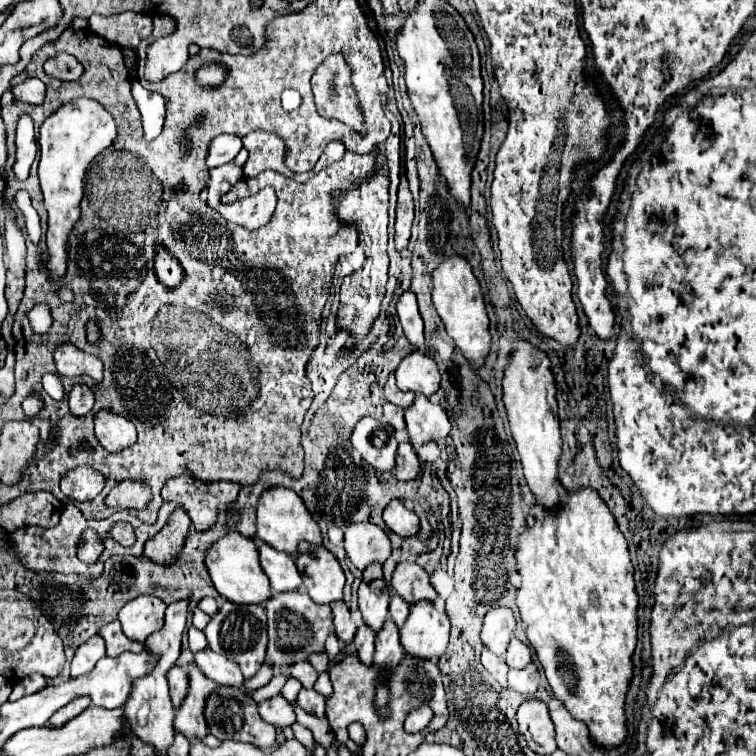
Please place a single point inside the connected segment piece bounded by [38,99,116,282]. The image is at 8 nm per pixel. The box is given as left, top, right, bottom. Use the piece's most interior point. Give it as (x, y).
(72, 137)

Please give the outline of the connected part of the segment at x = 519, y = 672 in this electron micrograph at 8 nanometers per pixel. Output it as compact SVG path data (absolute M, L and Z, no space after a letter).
M534 663L526 665L524 669L510 669L508 671L508 687L520 691L524 695L532 695L540 685L540 673Z

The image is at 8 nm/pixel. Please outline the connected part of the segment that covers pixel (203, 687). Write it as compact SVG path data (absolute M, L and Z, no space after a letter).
M192 667L188 673L190 673L190 689L188 689L186 701L176 711L174 729L178 733L186 735L188 741L202 743L206 737L206 721L202 715L202 707L204 707L206 695L210 695L210 691L214 691L214 687L218 687L218 685L214 681L206 679L202 675L202 671L198 671L196 667Z

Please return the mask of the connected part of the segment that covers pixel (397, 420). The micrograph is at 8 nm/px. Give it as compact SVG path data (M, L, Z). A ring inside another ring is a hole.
M384 403L384 417L388 417L388 423L390 423L396 431L400 431L400 429L406 427L406 425L404 425L404 411L402 411L400 407L394 407L392 403Z

